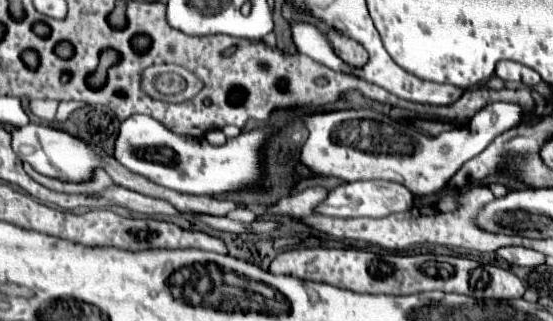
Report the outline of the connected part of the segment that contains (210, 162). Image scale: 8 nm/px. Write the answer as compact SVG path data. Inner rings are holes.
M137 114L121 124L121 132L115 142L115 160L159 186L183 194L221 196L233 190L257 188L257 180L263 174L261 146L269 140L271 134L273 128L251 130L239 134L237 138L229 138L223 146L213 146L205 138L173 134L155 118Z

